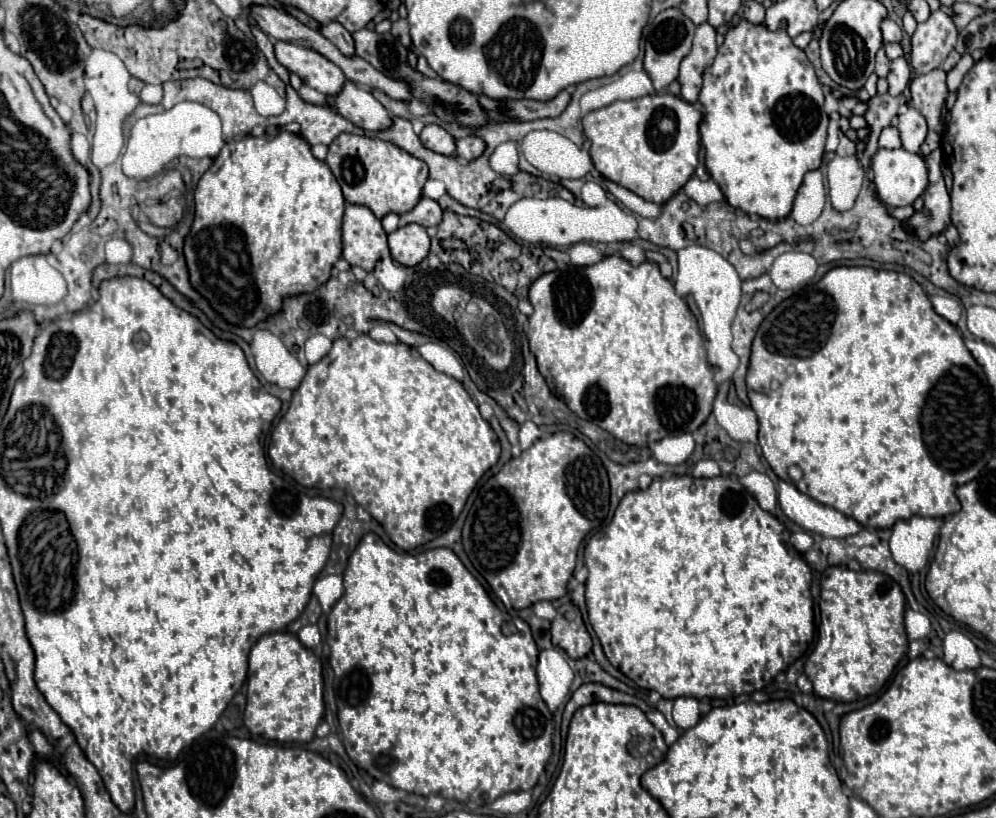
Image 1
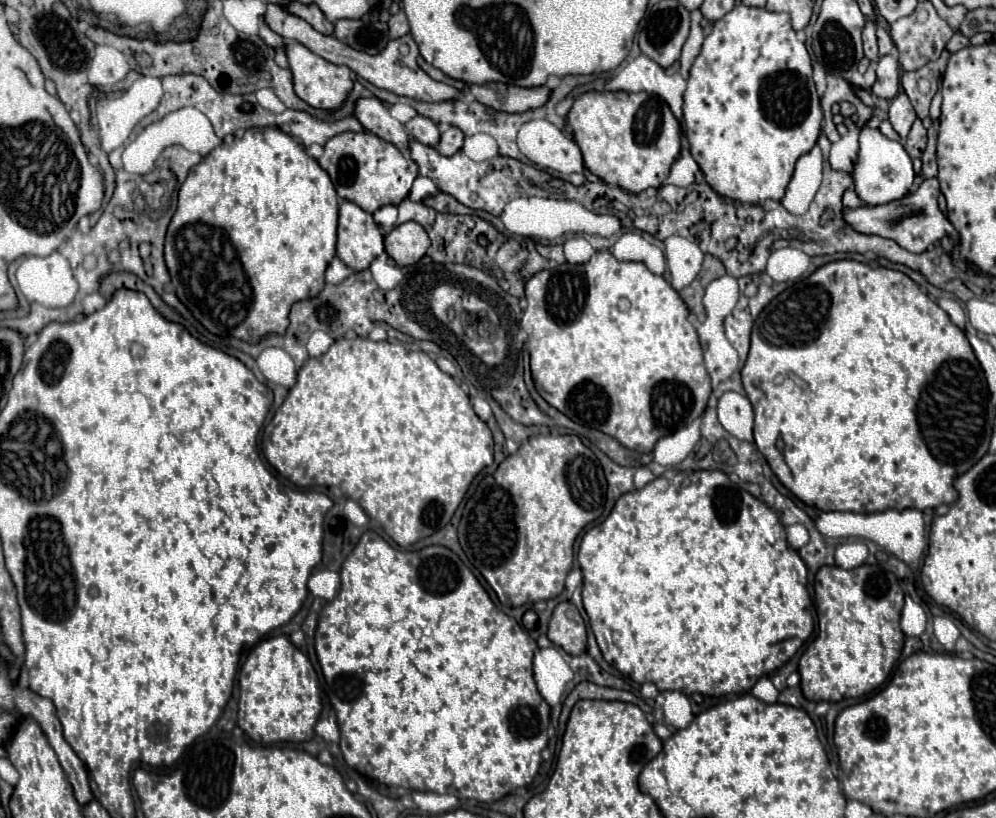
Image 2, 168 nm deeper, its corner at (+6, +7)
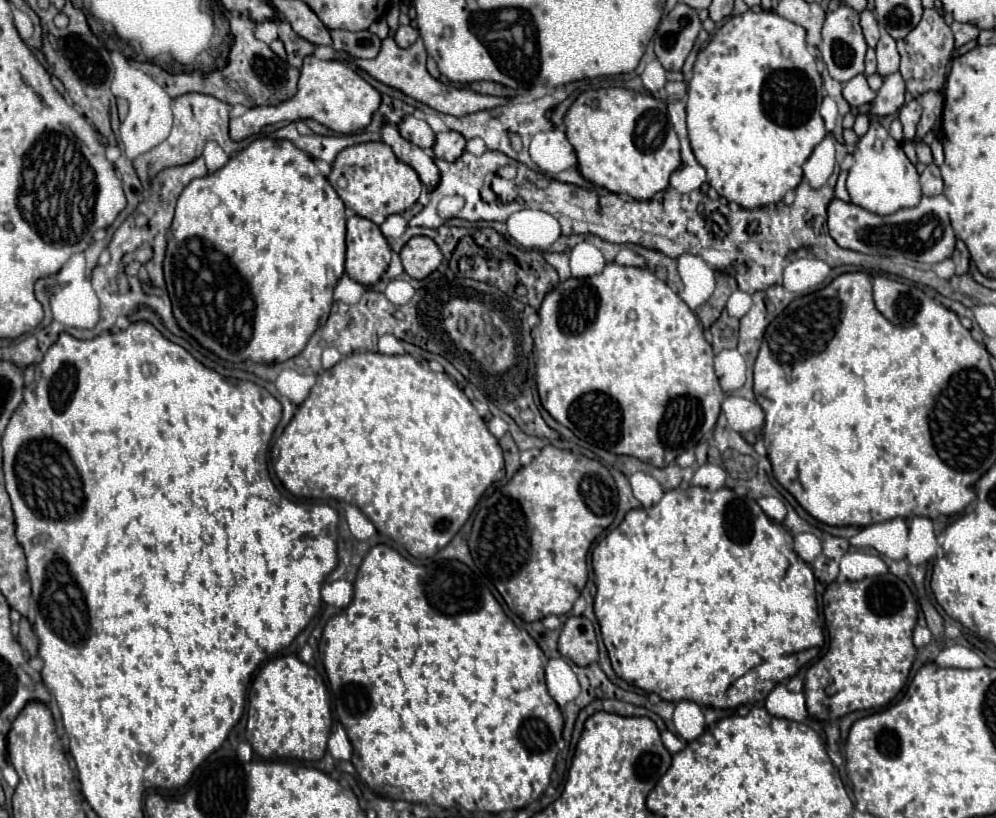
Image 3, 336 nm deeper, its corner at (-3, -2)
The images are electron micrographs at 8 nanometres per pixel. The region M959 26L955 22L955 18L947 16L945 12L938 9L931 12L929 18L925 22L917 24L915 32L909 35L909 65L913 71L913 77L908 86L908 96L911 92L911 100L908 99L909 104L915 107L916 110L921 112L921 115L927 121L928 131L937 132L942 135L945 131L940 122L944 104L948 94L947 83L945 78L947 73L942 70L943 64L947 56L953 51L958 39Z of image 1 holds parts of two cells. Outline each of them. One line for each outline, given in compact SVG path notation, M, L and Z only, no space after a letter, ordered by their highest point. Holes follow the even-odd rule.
M938 9L931 12L929 18L925 22L917 24L915 32L909 35L909 65L913 74L927 74L936 68L942 68L947 56L953 51L958 39L959 26L955 22L955 18L947 16L945 12Z
M936 68L927 74L913 74L907 89L908 96L911 92L909 104L921 112L927 121L928 131L937 132L940 136L945 131L940 122L943 105L950 93L947 90L946 77L947 73L942 68Z

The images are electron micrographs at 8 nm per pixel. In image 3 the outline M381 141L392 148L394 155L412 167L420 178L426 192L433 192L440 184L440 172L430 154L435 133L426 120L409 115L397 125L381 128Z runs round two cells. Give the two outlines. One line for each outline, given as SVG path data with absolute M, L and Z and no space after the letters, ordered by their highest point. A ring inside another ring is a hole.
M409 115L397 124L398 132L406 141L420 146L424 151L430 152L435 142L435 133L426 120L420 120L416 116Z
M388 124L381 128L381 141L392 148L394 155L408 166L412 167L420 178L426 192L433 192L440 184L440 172L430 152L420 146L408 142L400 136L397 125Z

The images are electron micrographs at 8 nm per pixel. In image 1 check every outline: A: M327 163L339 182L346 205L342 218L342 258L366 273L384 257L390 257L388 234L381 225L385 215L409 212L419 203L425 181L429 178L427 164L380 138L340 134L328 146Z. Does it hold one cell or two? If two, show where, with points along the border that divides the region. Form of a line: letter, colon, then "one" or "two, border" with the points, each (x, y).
A: two, border (346, 203), (365, 205), (380, 219)

